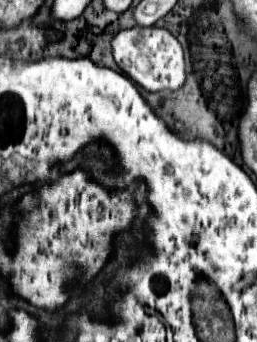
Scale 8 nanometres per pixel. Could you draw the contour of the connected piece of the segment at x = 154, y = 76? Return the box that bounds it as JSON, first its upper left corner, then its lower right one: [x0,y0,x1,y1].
[112,27,186,91]

